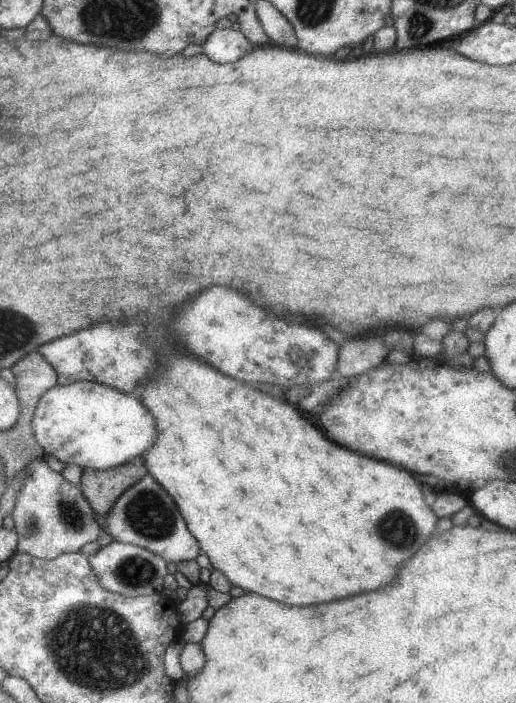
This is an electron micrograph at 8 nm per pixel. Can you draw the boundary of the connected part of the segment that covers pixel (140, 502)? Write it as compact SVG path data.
M150 474L128 488L116 500L105 518L105 532L110 534L114 541L145 548L164 558L171 569L174 569L178 562L196 560L201 554L199 542L188 530L176 501Z

